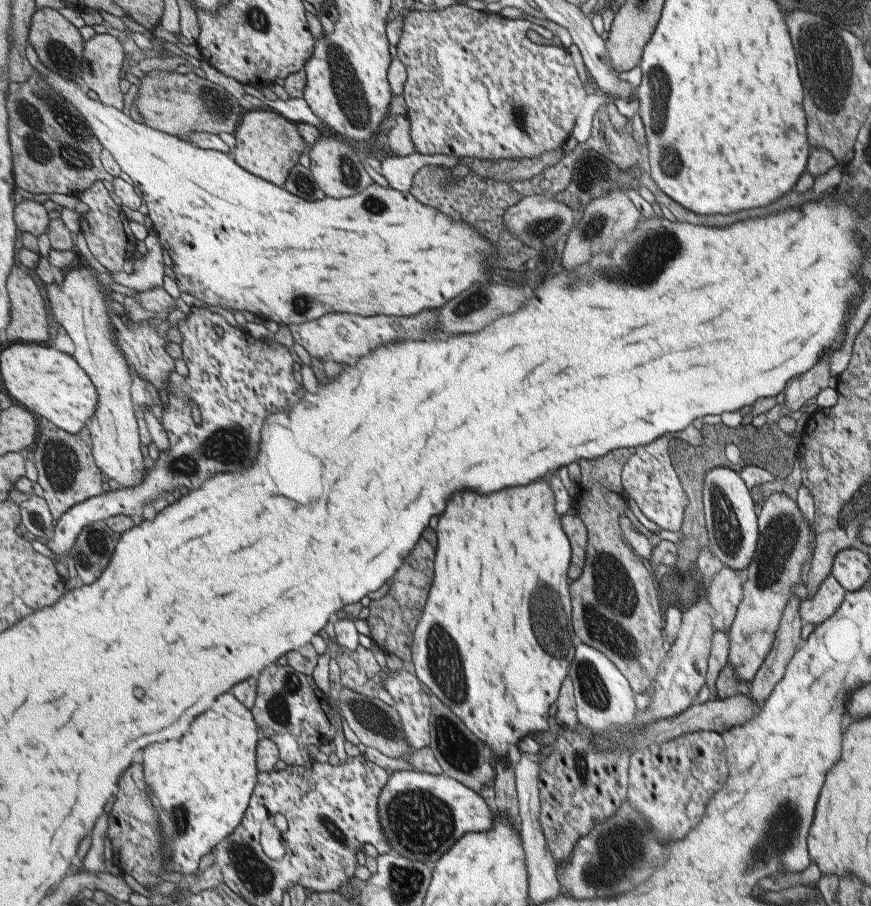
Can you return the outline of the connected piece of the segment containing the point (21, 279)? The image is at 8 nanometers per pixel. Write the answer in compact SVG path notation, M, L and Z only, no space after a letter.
M26 268L14 269L14 278L10 278L10 294L14 298L14 326L10 326L10 340L28 340L28 342L42 342L48 344L52 340L50 336L50 310L48 302L38 286L38 282L26 272Z

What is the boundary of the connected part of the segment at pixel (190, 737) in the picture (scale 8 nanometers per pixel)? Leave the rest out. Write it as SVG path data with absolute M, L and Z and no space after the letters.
M224 694L222 696L222 702L218 702L218 706L214 706L214 710L210 710L210 714L204 714L202 718L198 718L198 722L194 724L194 734L186 734L186 740L170 740L170 742L160 742L160 744L152 744L150 750L146 750L146 776L148 776L148 784L152 786L152 798L154 798L154 804L156 808L160 810L162 814L162 828L164 828L164 834L161 834L161 838L166 841L163 851L165 854L165 864L163 864L170 872L180 872L184 875L196 874L202 866L202 858L212 854L219 844L226 841L227 838L237 832L239 826L246 821L247 812L251 808L251 802L255 796L255 790L258 789L260 777L259 767L259 746L262 739L262 732L260 725L258 724L256 715L253 709L246 704L242 704L234 694Z

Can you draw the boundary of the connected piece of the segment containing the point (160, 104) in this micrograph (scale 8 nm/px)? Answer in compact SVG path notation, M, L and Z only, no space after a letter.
M153 69L141 79L141 83L138 97L133 104L144 118L144 123L151 128L181 138L186 138L186 135L195 130L212 134L236 134L239 129L238 114L242 112L243 107L238 103L238 98L224 86L207 80L199 71L194 70L186 76L181 76L175 71Z

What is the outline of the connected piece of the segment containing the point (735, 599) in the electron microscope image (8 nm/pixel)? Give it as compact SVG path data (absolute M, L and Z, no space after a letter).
M728 567L712 576L706 590L715 612L712 616L715 630L727 631L732 626L738 605L743 599L742 584L745 579L745 573L730 570Z

